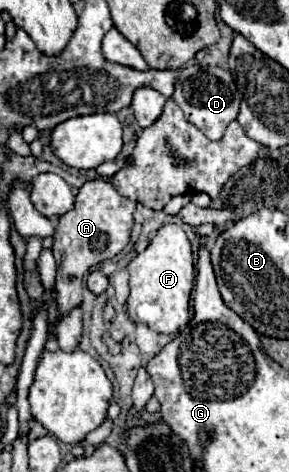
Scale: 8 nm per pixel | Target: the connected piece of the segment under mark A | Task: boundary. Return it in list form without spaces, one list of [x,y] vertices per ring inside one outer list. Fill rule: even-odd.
[[[91,179],[79,189],[73,209],[61,215],[53,235],[53,255],[57,261],[57,321],[81,305],[81,277],[93,265],[99,265],[105,259],[113,259],[128,244],[135,209],[135,202],[119,193],[113,193],[109,183],[103,179]]]

